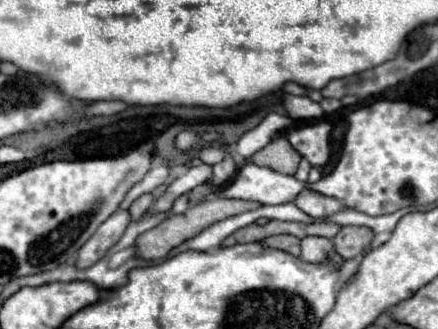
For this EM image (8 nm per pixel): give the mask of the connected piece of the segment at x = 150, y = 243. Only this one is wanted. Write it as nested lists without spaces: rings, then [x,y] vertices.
[[[217,197],[213,201],[203,201],[197,205],[191,205],[183,215],[173,215],[165,221],[161,221],[155,229],[143,233],[135,247],[137,247],[137,255],[143,259],[163,259],[167,257],[175,247],[179,247],[181,243],[193,239],[193,235],[199,235],[205,227],[211,227],[213,223],[219,223],[221,219],[227,219],[229,215],[239,215],[241,211],[251,211],[253,207],[261,207],[259,203],[253,201],[243,201],[243,199],[225,199],[225,197]]]

